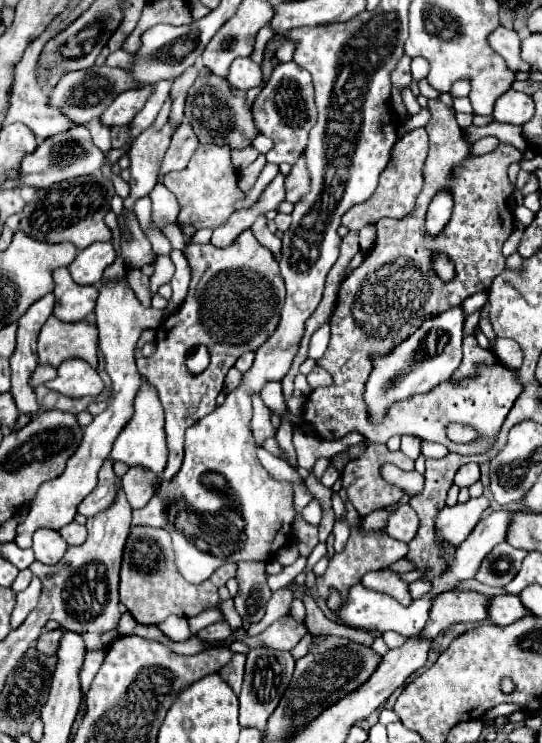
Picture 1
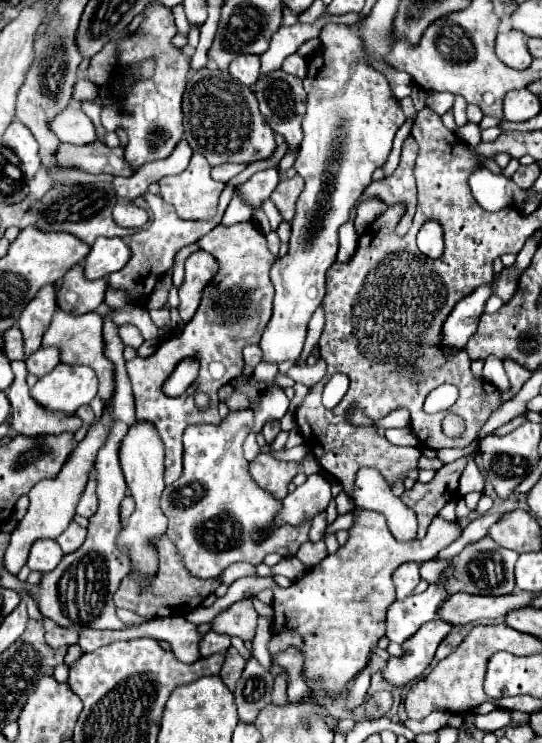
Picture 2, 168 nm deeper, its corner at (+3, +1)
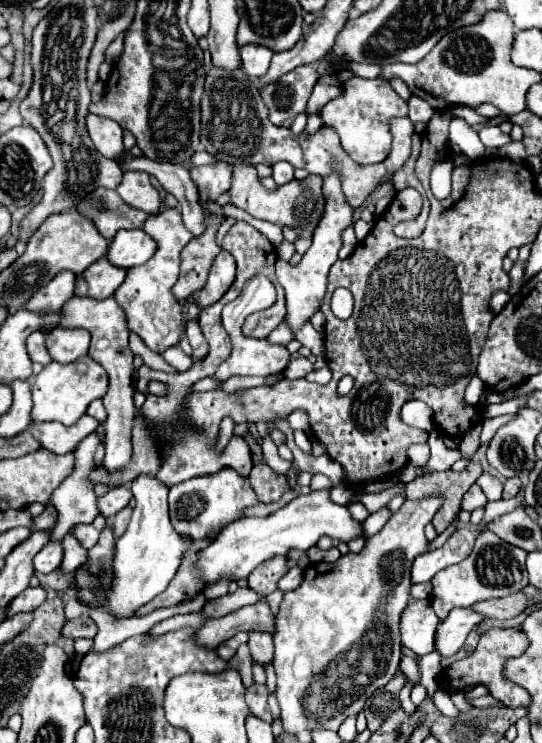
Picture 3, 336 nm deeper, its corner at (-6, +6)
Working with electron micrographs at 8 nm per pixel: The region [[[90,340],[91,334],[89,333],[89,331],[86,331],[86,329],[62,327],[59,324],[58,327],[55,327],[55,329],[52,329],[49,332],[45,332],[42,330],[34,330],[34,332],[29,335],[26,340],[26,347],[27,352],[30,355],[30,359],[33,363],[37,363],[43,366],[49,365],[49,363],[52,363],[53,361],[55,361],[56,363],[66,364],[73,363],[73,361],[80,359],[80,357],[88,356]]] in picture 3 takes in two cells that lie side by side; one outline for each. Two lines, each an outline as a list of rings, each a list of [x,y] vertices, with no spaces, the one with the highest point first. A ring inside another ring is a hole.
[[[62,327],[46,332],[46,345],[56,363],[73,363],[88,356],[91,334],[86,329]]]
[[[34,330],[26,340],[27,352],[33,363],[40,365],[49,365],[53,362],[49,350],[46,345],[46,332],[42,330]]]

